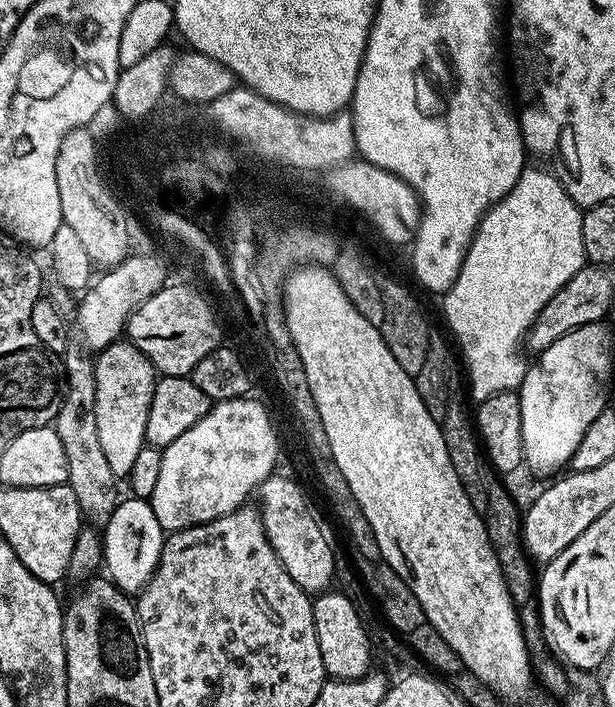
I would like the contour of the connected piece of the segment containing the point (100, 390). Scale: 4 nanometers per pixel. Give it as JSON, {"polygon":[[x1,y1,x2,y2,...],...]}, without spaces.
{"polygon":[[113,342,99,349,95,357,97,394,94,415,98,424,98,437,107,465,117,478,127,478,130,466,138,459,138,450,146,446,146,422,156,389,158,373,151,362,130,342]]}

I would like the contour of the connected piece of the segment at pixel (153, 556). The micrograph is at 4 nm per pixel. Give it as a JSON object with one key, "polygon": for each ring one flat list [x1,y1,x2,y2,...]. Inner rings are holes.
{"polygon":[[127,499,119,501,108,524,102,528,103,567,106,572,108,568,107,575,116,587,129,594,139,594,148,585,160,564,166,533,162,526,158,526,158,518,154,518,154,510,149,501]]}

